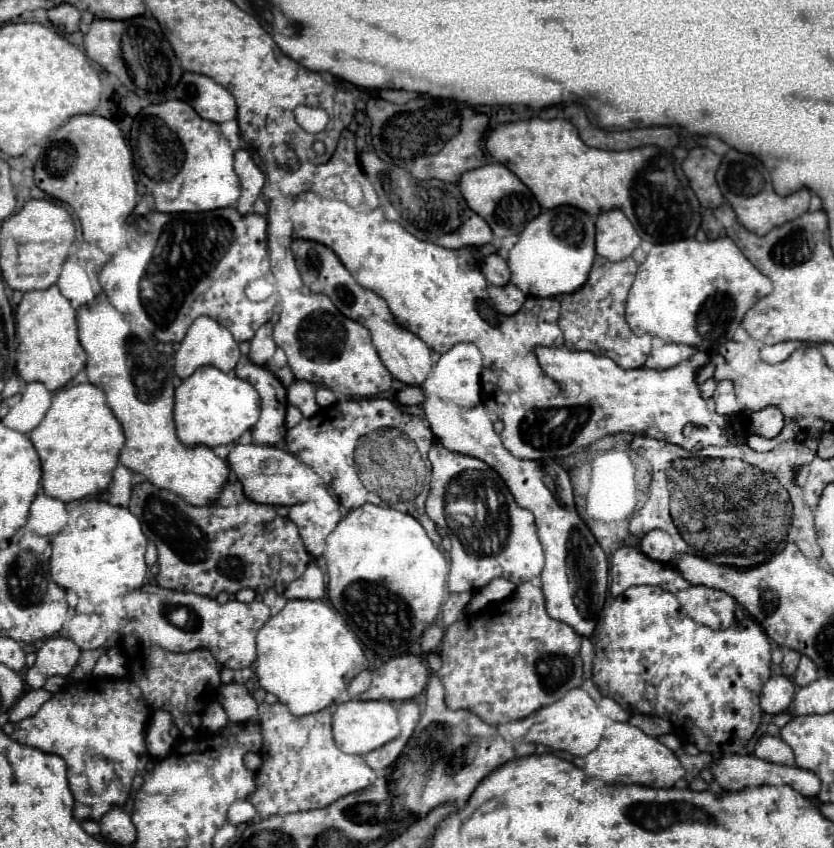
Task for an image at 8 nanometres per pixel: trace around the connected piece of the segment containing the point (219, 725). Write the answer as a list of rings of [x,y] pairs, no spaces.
[[[213,703],[203,717],[203,729],[207,729],[209,733],[219,733],[227,725],[229,725],[229,719],[225,709],[219,703]]]

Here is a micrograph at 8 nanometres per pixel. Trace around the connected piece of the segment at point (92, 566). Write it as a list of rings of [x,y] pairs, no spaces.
[[[97,499],[79,503],[69,511],[67,527],[55,535],[51,545],[53,581],[91,603],[125,595],[145,583],[147,537],[141,529],[141,521],[127,507],[115,507]]]

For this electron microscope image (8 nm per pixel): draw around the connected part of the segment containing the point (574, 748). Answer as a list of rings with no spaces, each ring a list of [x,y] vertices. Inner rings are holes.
[[[577,687],[577,689],[571,689],[563,699],[531,713],[525,719],[503,723],[499,727],[499,733],[503,737],[511,735],[513,739],[545,743],[553,749],[561,749],[561,751],[569,751],[573,755],[587,757],[591,751],[595,751],[599,747],[599,741],[603,737],[605,727],[607,727],[607,719],[599,713],[597,701],[583,687]]]

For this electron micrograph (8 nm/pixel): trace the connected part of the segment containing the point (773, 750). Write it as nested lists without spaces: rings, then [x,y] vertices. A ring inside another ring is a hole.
[[[763,735],[757,743],[755,755],[773,763],[783,763],[783,765],[795,763],[793,749],[781,737],[775,737],[775,735]]]

